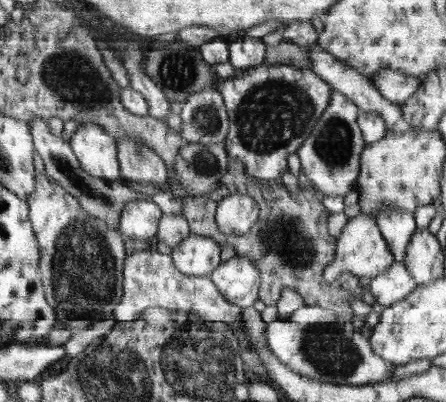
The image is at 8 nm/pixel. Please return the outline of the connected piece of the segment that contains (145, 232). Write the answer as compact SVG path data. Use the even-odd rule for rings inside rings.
M139 197L130 202L122 212L120 230L129 241L142 241L157 236L161 208L148 198Z

